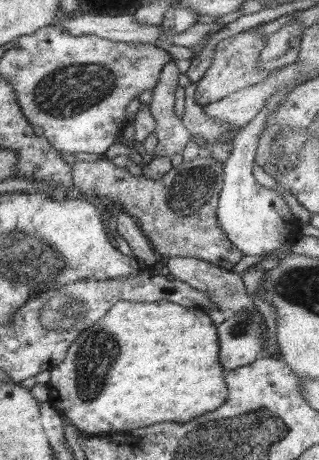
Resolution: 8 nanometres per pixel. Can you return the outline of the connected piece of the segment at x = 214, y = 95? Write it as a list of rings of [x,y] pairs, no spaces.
[[[252,29],[222,39],[212,51],[210,67],[204,76],[196,82],[196,101],[205,106],[209,103],[224,99],[227,95],[246,89],[251,85],[258,85],[271,74],[270,70],[259,70],[257,68],[260,52],[267,42],[268,35],[260,34]]]

